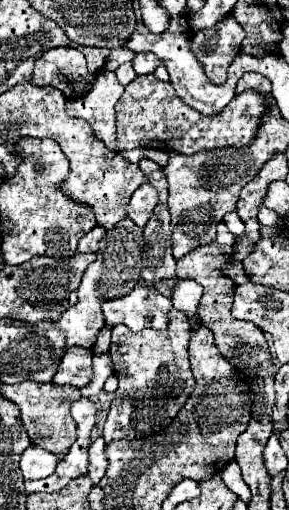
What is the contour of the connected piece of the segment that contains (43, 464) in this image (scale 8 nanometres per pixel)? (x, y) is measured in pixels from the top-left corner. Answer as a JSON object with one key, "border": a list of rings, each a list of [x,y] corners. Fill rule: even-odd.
{"border":[[[30,446],[21,456],[20,469],[25,480],[37,480],[46,478],[54,472],[58,464],[58,458],[38,446]]]}

